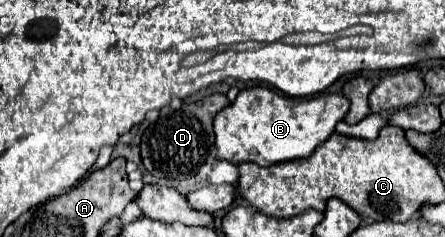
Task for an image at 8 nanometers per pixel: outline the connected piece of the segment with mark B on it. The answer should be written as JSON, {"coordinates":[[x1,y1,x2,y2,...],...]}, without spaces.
{"coordinates":[[266,86,242,90,234,104,214,118,216,158,232,164,256,162,270,166,296,158,308,158,316,146,326,142,334,126,344,120,350,102,342,94,320,94,314,98,286,98]]}

